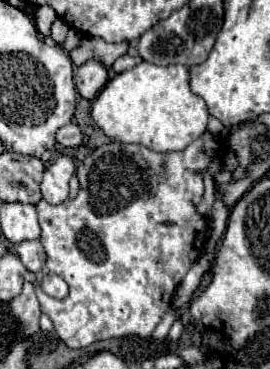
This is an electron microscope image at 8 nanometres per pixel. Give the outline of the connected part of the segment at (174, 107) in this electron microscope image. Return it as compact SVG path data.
M140 62L132 70L116 74L92 102L92 120L106 136L122 144L142 144L156 152L184 150L206 132L208 106L190 92L190 72L182 64L156 66Z

